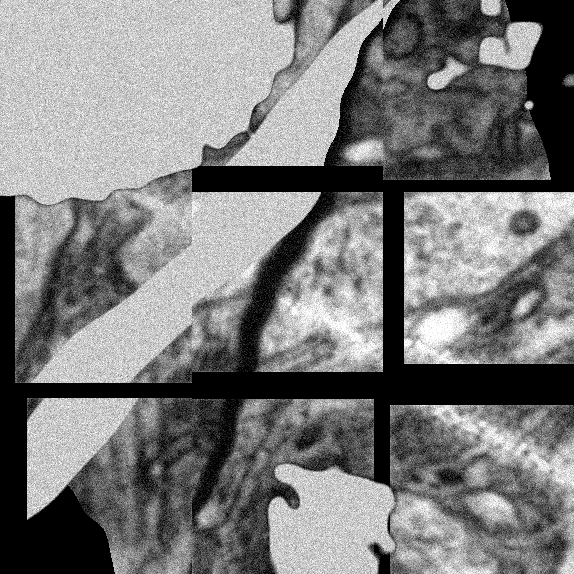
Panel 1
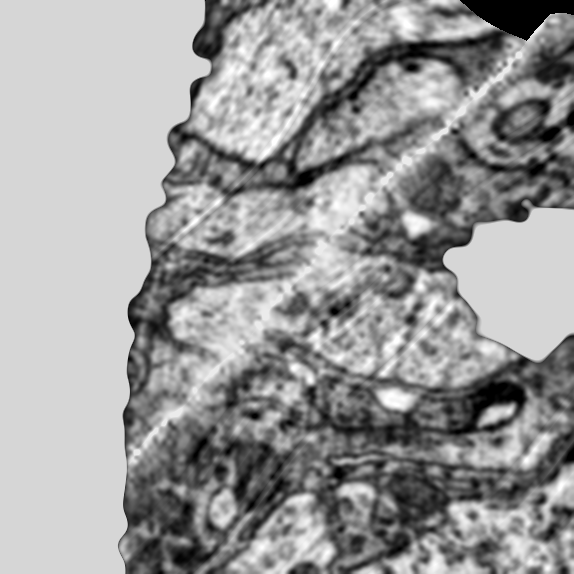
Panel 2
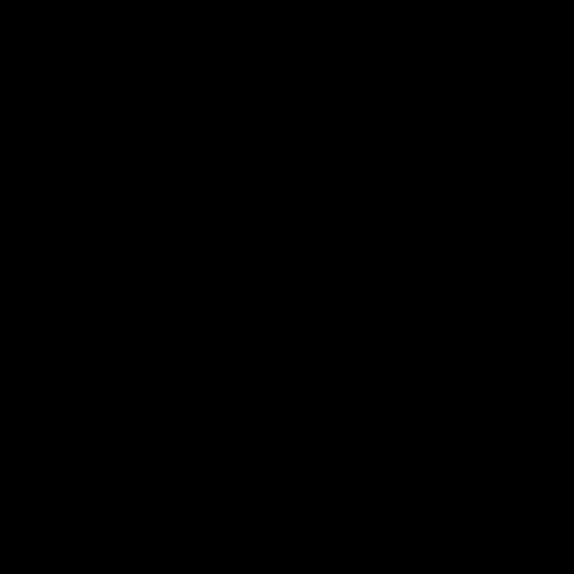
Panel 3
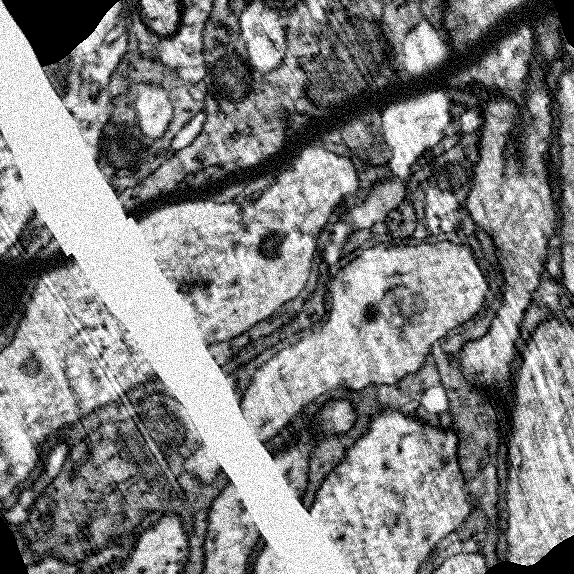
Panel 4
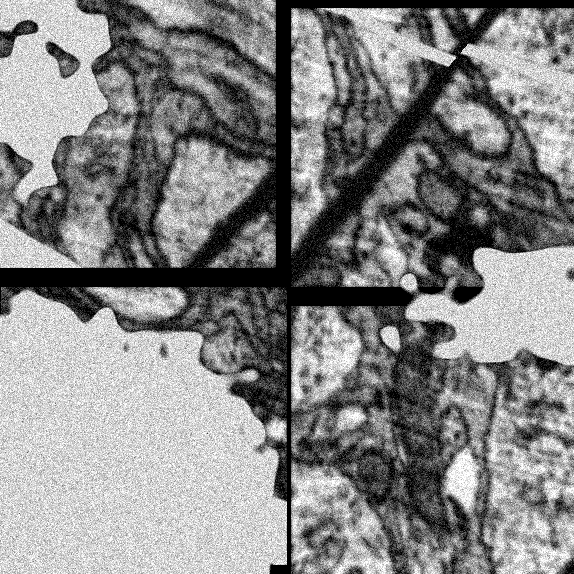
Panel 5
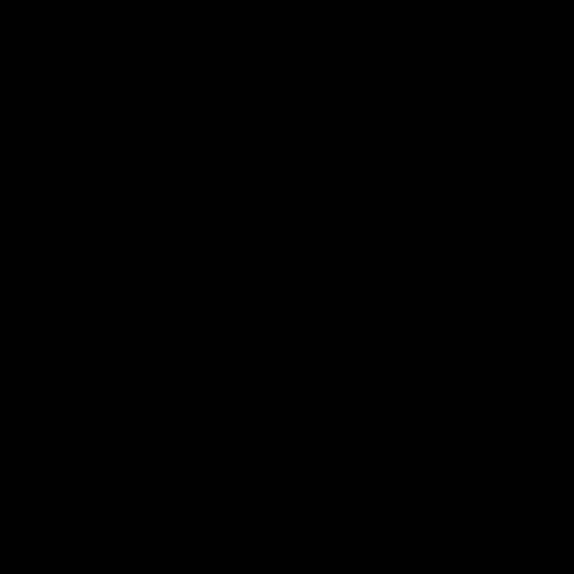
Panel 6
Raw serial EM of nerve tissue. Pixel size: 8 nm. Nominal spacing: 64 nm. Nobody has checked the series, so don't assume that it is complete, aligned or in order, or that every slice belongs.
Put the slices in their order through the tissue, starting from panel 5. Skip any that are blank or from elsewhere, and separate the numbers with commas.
5, 1, 2, 4

